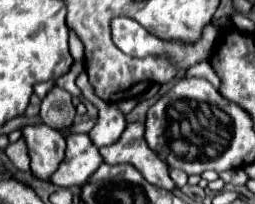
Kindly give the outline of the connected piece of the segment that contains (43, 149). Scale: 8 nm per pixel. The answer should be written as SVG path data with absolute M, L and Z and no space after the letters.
M28 125L22 127L22 135L30 149L32 175L40 181L50 183L50 177L58 169L66 149L62 133L46 125Z

